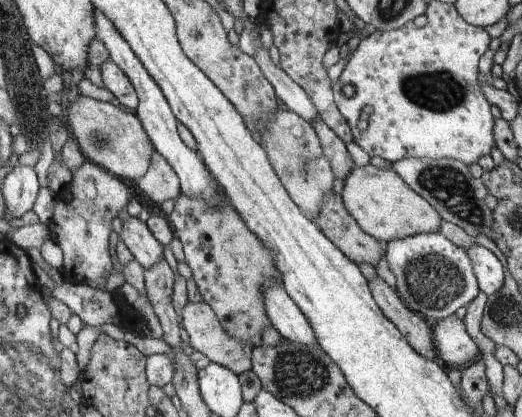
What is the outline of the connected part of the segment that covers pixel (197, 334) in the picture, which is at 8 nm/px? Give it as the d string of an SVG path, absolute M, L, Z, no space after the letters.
M204 301L198 303L187 302L182 309L182 319L180 321L186 333L188 333L190 346L206 355L211 362L223 364L224 367L231 368L238 375L252 369L252 345L246 345L240 339L234 339L232 335L228 335L228 331L224 331L223 324L220 323L219 316L216 315L211 304Z

